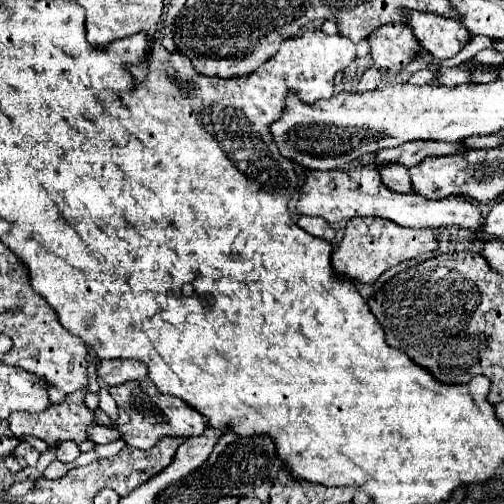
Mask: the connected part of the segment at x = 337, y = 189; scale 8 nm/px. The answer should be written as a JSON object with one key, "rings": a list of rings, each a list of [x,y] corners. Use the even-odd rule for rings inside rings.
{"rings":[[[373,164],[357,166],[347,172],[341,172],[341,170],[309,172],[307,180],[301,188],[299,214],[321,216],[329,224],[343,222],[343,220],[347,222],[355,216],[361,216],[361,218],[379,216],[379,218],[395,222],[403,228],[439,228],[439,226],[449,226],[449,224],[457,224],[461,228],[479,228],[483,222],[479,204],[469,198],[449,196],[443,200],[429,200],[419,194],[399,194],[399,192],[389,190],[387,186],[383,186],[381,176]]]}

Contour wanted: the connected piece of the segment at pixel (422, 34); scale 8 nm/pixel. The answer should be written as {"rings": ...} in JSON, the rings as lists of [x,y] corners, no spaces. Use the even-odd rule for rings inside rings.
{"rings":[[[405,12],[409,16],[409,26],[413,28],[423,50],[431,52],[435,58],[453,58],[469,40],[471,34],[459,20],[441,18],[427,12]]]}

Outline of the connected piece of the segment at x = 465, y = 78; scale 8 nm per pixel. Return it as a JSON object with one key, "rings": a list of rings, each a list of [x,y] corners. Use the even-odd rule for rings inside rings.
{"rings":[[[473,66],[469,70],[459,70],[459,68],[441,68],[441,74],[439,74],[439,82],[443,86],[459,86],[459,84],[465,84],[469,82],[471,74],[481,68],[481,66]]]}

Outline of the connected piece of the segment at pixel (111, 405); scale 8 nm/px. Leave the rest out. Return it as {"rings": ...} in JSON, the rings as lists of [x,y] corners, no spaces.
{"rings":[[[107,388],[101,390],[99,400],[101,400],[101,406],[99,406],[99,408],[101,408],[105,414],[109,414],[113,420],[117,420],[117,416],[119,416],[119,408],[117,408],[117,404],[115,404],[115,400],[111,398],[111,394],[109,394]]]}

